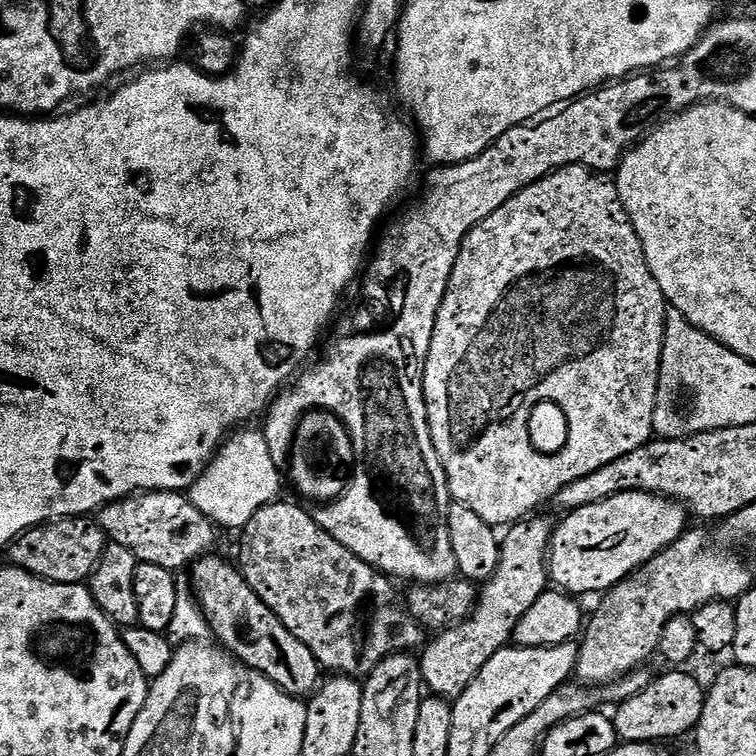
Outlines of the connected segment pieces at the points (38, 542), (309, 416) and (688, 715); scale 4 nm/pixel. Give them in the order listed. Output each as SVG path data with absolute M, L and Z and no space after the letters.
M73 516L29 528L7 549L11 563L55 584L84 584L104 553L106 537L99 523L88 516Z
M317 410L306 413L300 419L292 443L290 469L292 468L293 486L306 499L327 502L343 496L355 464L356 451L348 427L334 413Z
M668 670L665 676L649 679L648 685L629 700L619 701L614 712L616 734L621 741L629 744L654 744L668 742L675 736L684 736L693 731L702 718L706 689L690 674L681 670Z

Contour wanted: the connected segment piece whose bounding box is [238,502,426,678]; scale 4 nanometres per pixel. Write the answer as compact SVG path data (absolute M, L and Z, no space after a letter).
M275 502L262 506L250 522L242 528L244 537L240 540L240 560L238 567L246 582L274 610L276 617L304 643L320 663L321 669L332 674L366 678L393 652L412 652L425 643L426 636L419 624L408 615L396 601L393 581L384 573L376 571L362 558L350 554L342 542L334 542L326 530L318 526L311 511L296 504Z

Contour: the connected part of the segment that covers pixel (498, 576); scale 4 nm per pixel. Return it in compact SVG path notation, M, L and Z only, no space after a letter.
M532 514L525 519L517 520L505 531L508 533L503 533L498 570L479 589L476 609L472 611L472 614L467 616L461 624L443 629L437 635L440 636L437 640L429 639L423 645L418 656L420 672L424 676L423 687L431 695L439 696L449 702L455 701L456 697L461 696L466 690L466 686L470 686L470 682L474 682L474 678L478 678L478 670L482 670L482 666L486 666L486 662L490 662L490 658L494 658L494 654L498 654L498 650L507 648L513 643L512 635L518 622L522 622L522 614L526 614L526 610L530 610L530 606L534 606L534 602L538 602L538 598L542 598L542 594L549 591L548 549L552 546L554 524L553 521L550 522L546 517L540 515L544 514Z

